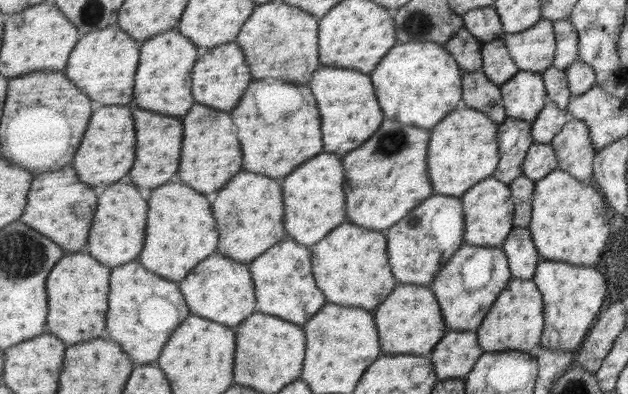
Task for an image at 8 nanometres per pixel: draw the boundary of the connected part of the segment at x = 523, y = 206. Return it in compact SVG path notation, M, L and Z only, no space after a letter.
M523 174L519 175L510 189L514 195L515 212L514 227L522 227L529 229L532 224L532 216L534 215L534 192L536 182L531 177Z

